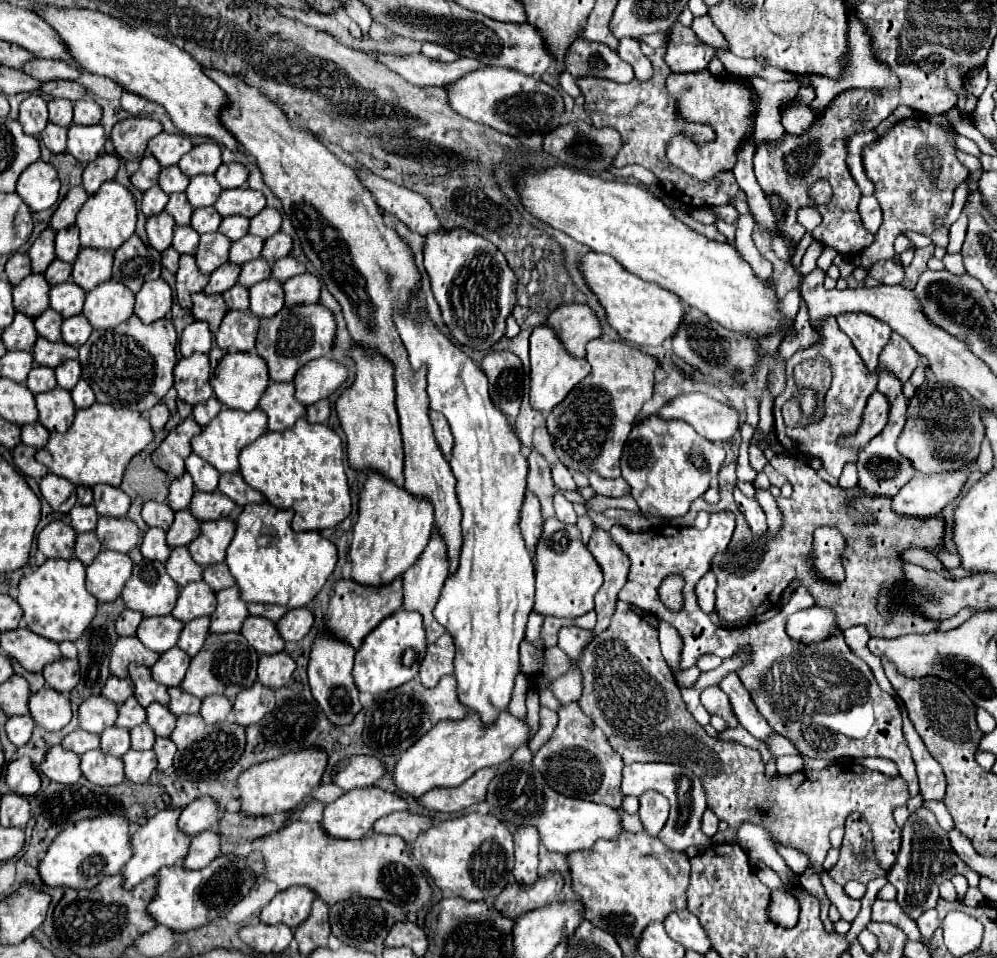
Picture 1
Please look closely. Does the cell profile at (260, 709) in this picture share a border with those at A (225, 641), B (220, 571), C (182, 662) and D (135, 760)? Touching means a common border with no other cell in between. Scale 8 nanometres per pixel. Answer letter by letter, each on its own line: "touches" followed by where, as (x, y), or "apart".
A: touches (243, 689)
B: apart
C: apart
D: apart

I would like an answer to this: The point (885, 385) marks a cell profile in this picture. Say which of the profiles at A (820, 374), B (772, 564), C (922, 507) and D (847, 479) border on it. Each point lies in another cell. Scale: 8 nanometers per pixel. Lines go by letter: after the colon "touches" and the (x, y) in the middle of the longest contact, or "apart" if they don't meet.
A: apart
B: touches (873, 494)
C: touches (906, 483)
D: touches (857, 472)

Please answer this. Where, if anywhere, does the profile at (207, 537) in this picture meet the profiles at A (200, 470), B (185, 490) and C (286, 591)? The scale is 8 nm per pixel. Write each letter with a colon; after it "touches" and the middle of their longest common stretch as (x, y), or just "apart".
A: apart
B: apart
C: touches (230, 541)

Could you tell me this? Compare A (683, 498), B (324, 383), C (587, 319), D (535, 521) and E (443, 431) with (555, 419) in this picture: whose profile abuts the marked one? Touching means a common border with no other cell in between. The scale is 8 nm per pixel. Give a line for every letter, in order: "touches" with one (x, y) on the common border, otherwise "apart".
A: touches (623, 447)
B: apart
C: touches (588, 342)
D: apart
E: apart

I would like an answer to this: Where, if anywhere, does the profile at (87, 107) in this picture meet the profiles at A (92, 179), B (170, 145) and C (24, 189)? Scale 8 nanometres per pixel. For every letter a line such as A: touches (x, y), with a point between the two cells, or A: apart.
A: apart
B: apart
C: apart

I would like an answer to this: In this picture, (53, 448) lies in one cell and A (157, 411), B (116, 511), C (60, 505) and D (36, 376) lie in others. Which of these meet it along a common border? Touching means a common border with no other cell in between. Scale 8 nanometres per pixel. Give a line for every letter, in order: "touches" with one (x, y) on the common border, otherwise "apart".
A: touches (147, 422)
B: touches (105, 483)
C: touches (63, 477)
D: apart

